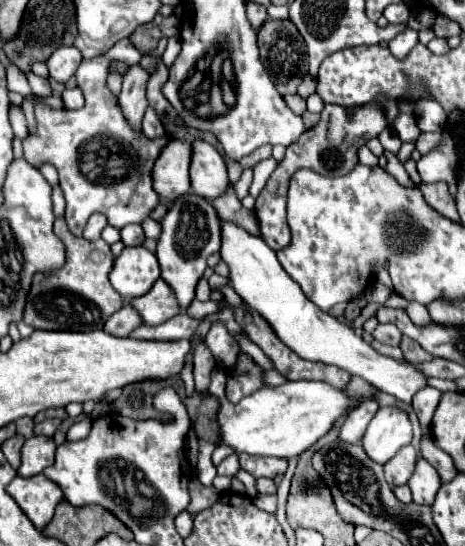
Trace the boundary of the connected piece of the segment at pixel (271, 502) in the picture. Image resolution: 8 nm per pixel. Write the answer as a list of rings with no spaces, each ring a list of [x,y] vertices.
[[[257,495],[253,499],[255,505],[259,505],[259,509],[265,509],[267,513],[275,513],[277,511],[277,495]]]

